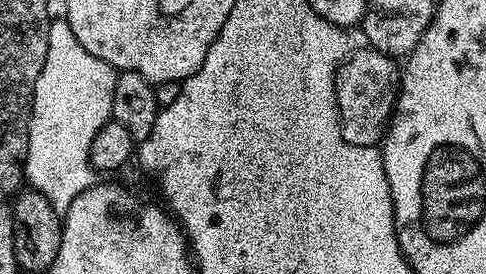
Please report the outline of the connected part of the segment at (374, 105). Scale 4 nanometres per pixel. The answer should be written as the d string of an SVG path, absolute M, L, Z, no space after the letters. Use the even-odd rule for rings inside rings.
M373 50L354 53L338 69L338 117L342 123L343 138L356 146L377 145L387 131L390 117L394 115L399 87L400 64L395 57Z

